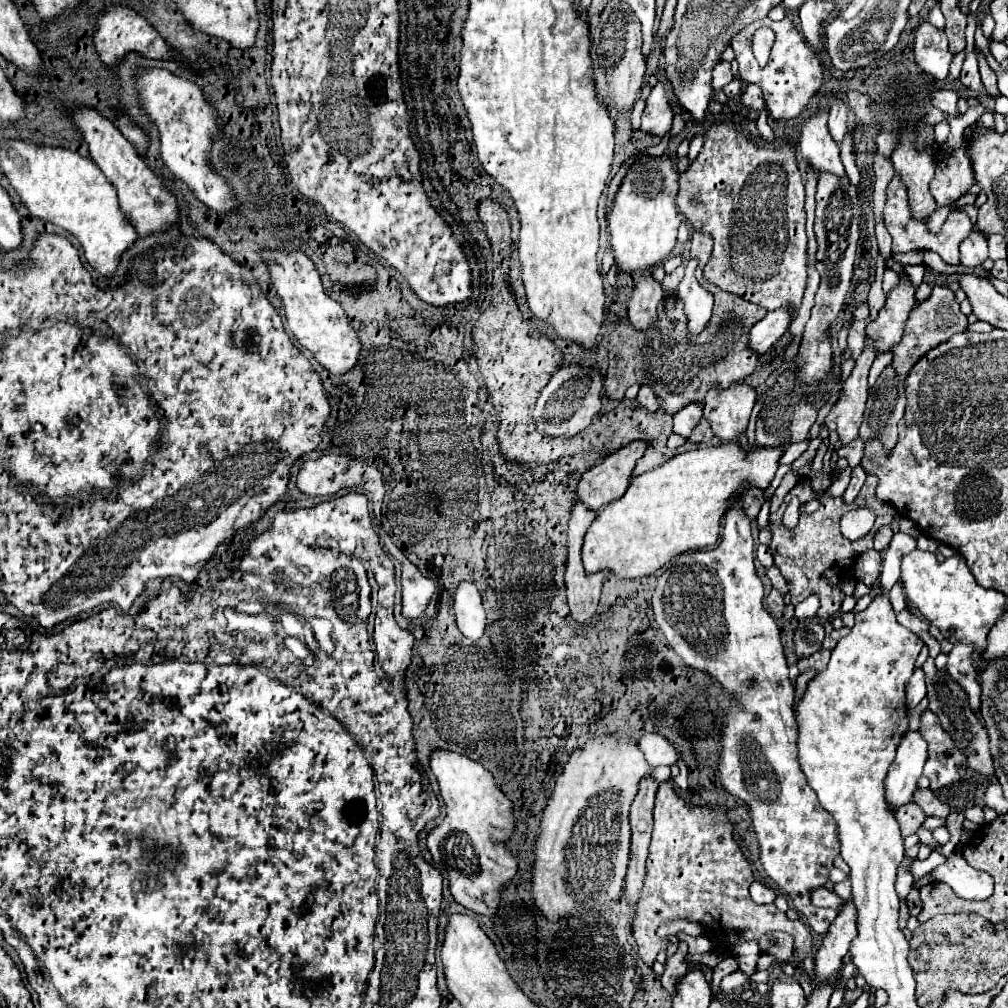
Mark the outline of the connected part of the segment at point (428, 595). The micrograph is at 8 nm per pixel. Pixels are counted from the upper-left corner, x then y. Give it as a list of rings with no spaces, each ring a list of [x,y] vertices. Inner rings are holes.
[[[396,546],[386,548],[402,564],[402,614],[406,618],[418,618],[434,598],[436,584],[430,578],[422,576],[420,570]]]

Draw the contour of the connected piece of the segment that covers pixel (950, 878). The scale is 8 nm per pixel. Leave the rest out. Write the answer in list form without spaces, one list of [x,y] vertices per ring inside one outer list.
[[[960,852],[950,854],[946,864],[932,870],[932,880],[948,884],[956,896],[966,900],[986,900],[994,890],[992,876],[968,866]]]

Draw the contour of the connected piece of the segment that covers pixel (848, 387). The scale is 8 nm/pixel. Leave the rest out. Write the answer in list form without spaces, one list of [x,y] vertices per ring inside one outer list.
[[[872,338],[864,342],[864,350],[856,360],[856,366],[852,374],[846,378],[840,400],[832,406],[828,412],[824,424],[834,422],[838,426],[838,436],[842,444],[850,444],[854,438],[858,438],[858,428],[862,424],[864,416],[864,404],[868,398],[868,372],[876,358],[876,346],[872,346]]]

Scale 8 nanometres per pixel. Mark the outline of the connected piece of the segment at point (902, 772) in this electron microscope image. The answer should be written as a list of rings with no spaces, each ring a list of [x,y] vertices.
[[[908,732],[902,738],[896,760],[892,762],[886,776],[886,796],[894,810],[912,802],[916,780],[922,776],[924,762],[928,760],[926,746],[928,744],[924,742],[920,732]]]

